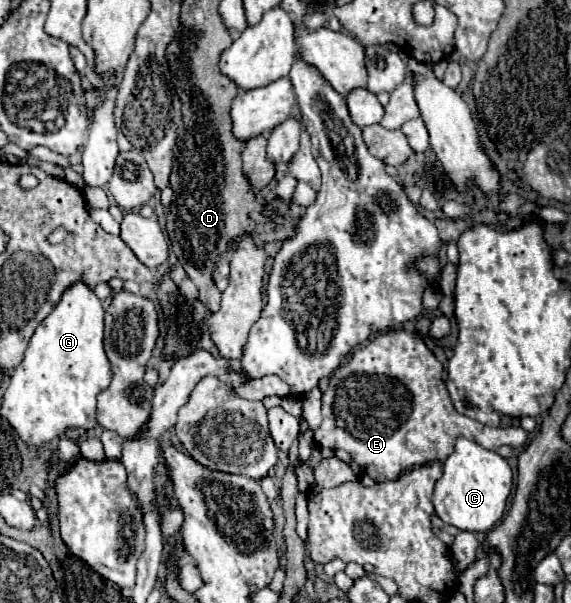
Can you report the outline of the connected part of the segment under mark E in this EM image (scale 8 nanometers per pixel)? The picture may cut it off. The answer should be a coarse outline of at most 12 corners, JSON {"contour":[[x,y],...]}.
{"contour":[[416,332],[374,336],[330,376],[314,442],[376,482],[458,438],[526,446],[450,404]]}

